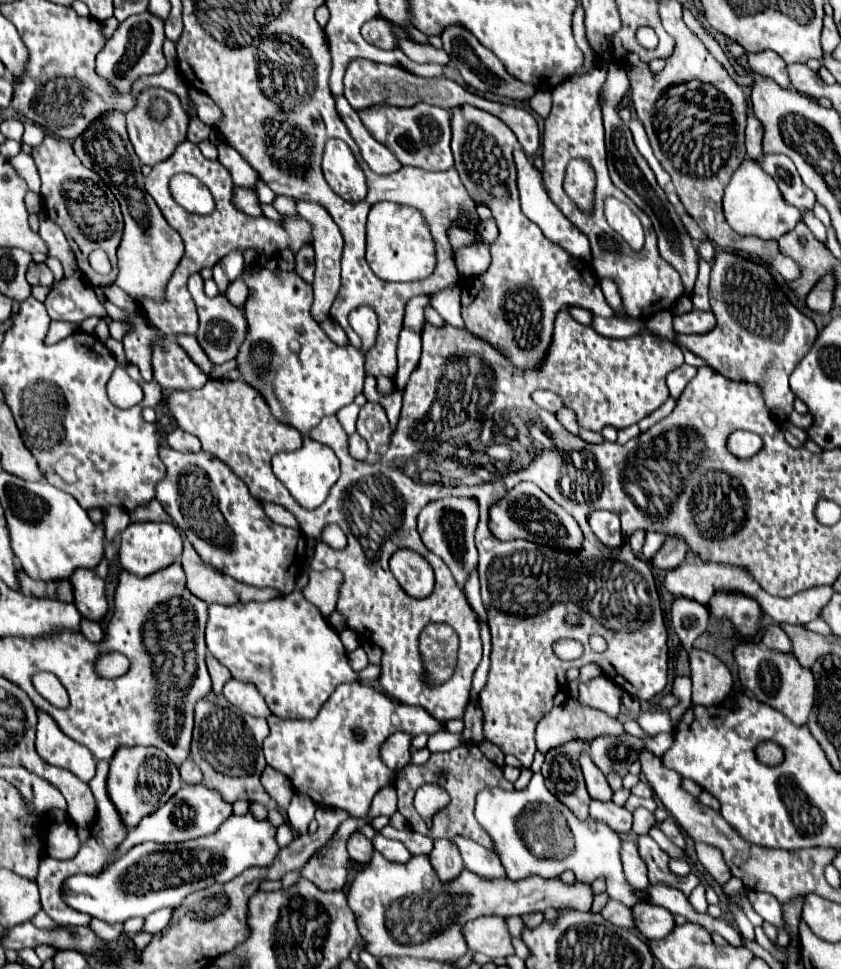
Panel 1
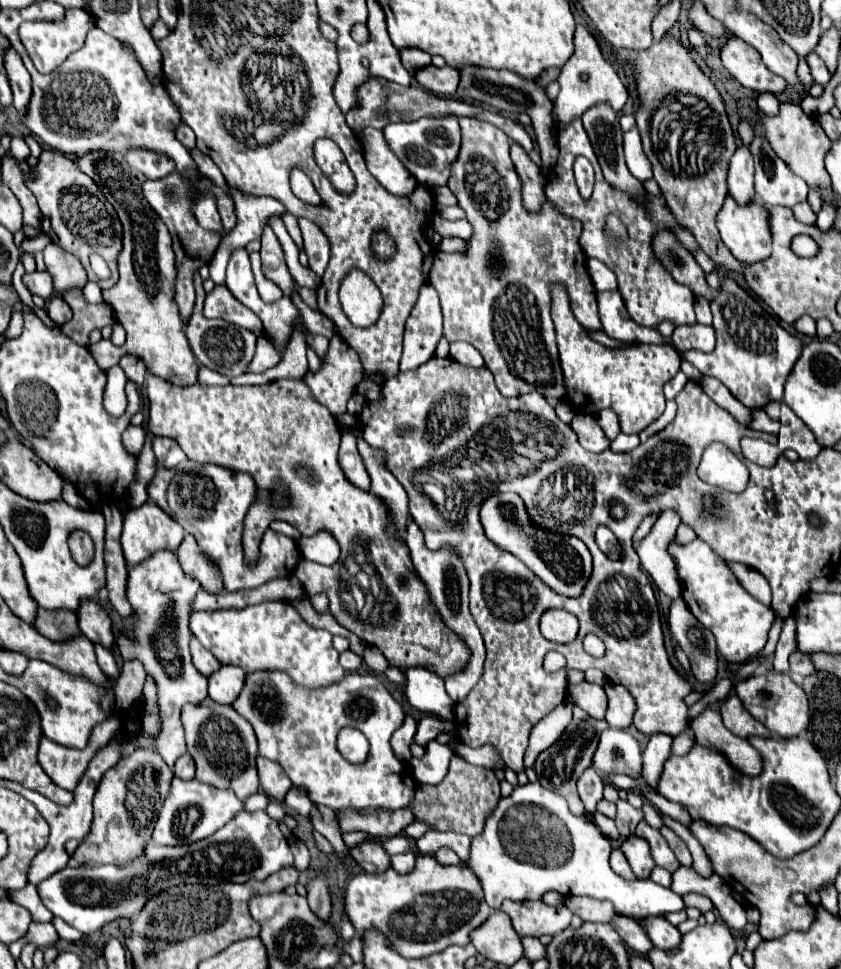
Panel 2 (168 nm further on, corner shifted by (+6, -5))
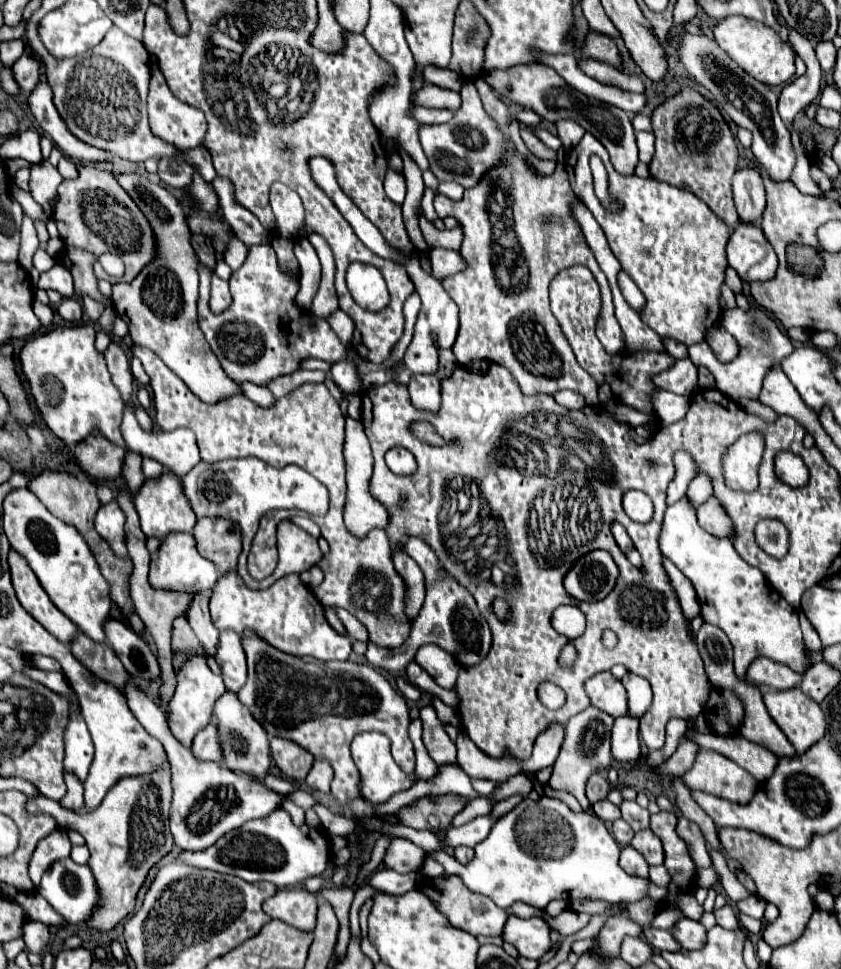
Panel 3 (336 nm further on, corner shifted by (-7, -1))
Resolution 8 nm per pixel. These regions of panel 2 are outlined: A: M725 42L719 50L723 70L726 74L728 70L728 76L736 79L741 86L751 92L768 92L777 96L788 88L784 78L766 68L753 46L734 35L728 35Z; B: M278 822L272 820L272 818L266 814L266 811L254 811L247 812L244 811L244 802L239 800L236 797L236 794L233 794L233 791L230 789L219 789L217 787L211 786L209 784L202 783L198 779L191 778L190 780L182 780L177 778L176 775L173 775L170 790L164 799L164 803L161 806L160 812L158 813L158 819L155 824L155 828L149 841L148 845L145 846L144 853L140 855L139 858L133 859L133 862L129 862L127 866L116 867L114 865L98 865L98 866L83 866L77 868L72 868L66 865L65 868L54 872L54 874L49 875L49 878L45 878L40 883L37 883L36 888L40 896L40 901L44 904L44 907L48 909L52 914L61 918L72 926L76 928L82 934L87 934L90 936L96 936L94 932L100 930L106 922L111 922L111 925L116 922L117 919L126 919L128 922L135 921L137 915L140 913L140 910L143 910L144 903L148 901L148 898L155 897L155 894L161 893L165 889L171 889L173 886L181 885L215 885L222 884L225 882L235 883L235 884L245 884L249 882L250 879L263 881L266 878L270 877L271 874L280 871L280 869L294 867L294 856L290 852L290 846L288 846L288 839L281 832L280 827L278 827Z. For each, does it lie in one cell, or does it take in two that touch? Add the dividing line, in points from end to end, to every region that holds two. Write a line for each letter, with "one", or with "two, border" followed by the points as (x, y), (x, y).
A: one
B: two, border (243, 811), (237, 813), (210, 836), (197, 841), (179, 845), (164, 845), (151, 841)

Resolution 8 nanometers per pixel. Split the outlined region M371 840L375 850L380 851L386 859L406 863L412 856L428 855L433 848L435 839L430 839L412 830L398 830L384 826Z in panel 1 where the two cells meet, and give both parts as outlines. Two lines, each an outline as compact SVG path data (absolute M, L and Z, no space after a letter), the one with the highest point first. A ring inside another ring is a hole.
M390 824L384 826L380 830L380 833L383 837L401 841L401 843L405 845L406 850L410 851L412 856L428 855L431 852L435 841L435 839L430 839L430 837L426 837L418 832L413 832L410 829L394 829Z
M378 830L375 832L374 838L371 840L372 844L375 847L375 850L380 851L386 859L397 861L398 863L406 863L412 858L412 854L410 851L406 850L405 845L403 845L401 841L383 837Z

